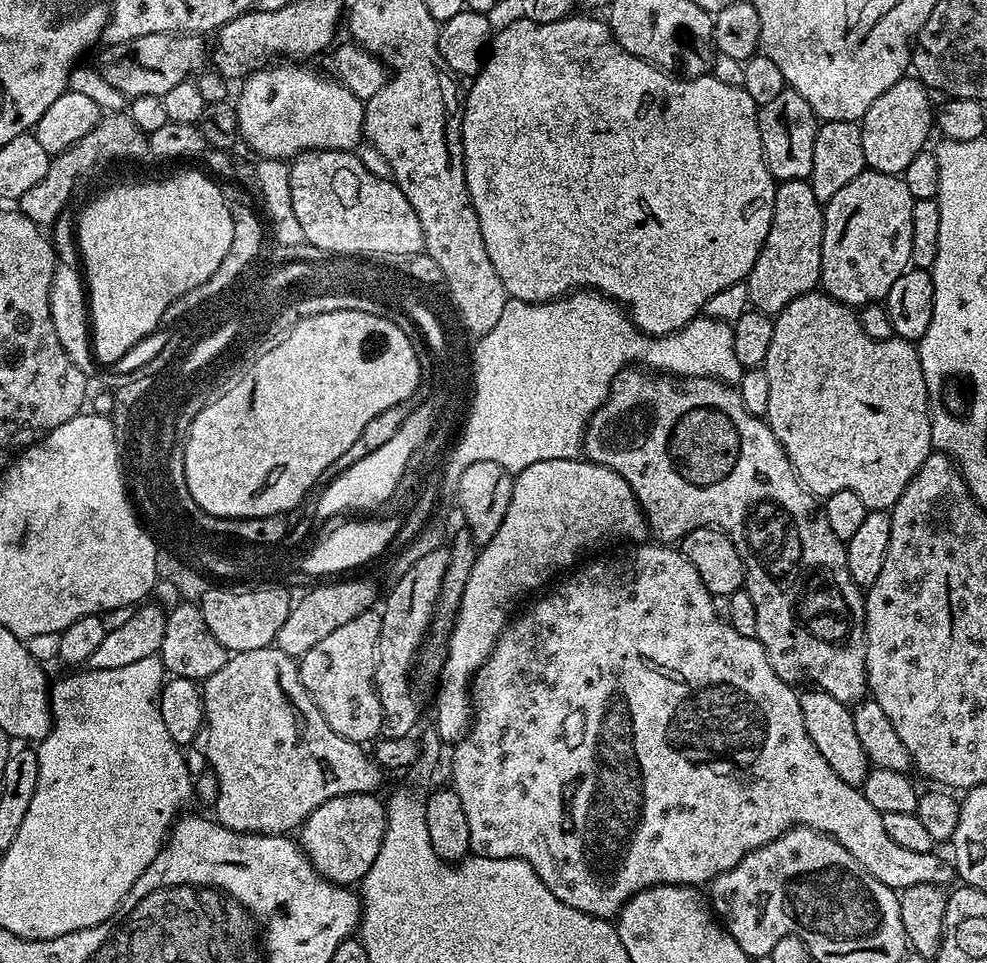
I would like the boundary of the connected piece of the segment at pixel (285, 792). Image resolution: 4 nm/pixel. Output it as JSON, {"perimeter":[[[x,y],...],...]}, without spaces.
{"perimeter":[[[269,646],[229,655],[226,666],[222,666],[222,670],[218,670],[215,674],[210,674],[210,678],[203,681],[202,691],[204,694],[206,736],[208,732],[206,754],[210,766],[214,770],[219,790],[214,816],[219,823],[225,824],[230,830],[266,834],[267,836],[283,836],[299,829],[307,816],[314,810],[318,810],[318,806],[322,806],[322,802],[330,802],[330,798],[349,796],[351,792],[372,794],[377,791],[376,787],[379,786],[380,775],[382,775],[380,765],[376,763],[369,753],[368,756],[364,753],[365,749],[361,745],[350,742],[346,738],[334,734],[334,730],[330,730],[326,718],[322,718],[322,714],[318,710],[318,706],[310,698],[306,686],[302,686],[297,661],[293,657],[287,656],[280,648]]]}

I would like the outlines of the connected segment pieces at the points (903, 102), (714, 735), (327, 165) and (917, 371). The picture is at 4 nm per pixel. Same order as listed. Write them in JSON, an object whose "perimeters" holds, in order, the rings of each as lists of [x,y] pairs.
{"perimeters":[[[[905,78],[894,82],[894,86],[890,86],[890,90],[886,90],[886,94],[882,94],[882,98],[877,98],[874,106],[870,106],[870,110],[866,110],[859,125],[862,134],[864,163],[871,171],[900,176],[906,170],[906,166],[910,166],[914,154],[925,151],[927,144],[924,143],[927,142],[928,135],[934,132],[934,104],[932,108],[932,100],[928,96],[931,96],[929,89],[925,88],[919,79]]],[[[644,542],[633,548],[636,549],[625,560],[592,560],[589,564],[581,563],[575,571],[568,574],[573,574],[573,576],[565,575],[563,577],[565,580],[557,586],[556,592],[545,591],[540,594],[545,594],[545,596],[537,595],[535,597],[537,600],[520,617],[517,615],[515,619],[507,624],[504,632],[498,638],[490,658],[476,672],[476,677],[472,680],[474,719],[469,724],[466,735],[461,740],[455,741],[453,748],[456,749],[452,752],[452,780],[450,780],[451,787],[456,789],[458,798],[462,798],[462,810],[466,810],[466,822],[470,826],[471,855],[524,860],[534,870],[534,874],[538,874],[538,878],[542,878],[542,882],[546,882],[546,886],[554,894],[554,898],[566,902],[566,906],[574,906],[574,910],[582,910],[591,916],[603,916],[605,918],[619,916],[624,904],[630,897],[659,884],[711,885],[712,881],[721,876],[723,872],[728,872],[734,866],[738,866],[738,862],[742,858],[746,858],[746,854],[774,842],[774,838],[778,838],[783,832],[798,827],[813,828],[830,838],[834,838],[842,847],[850,850],[853,858],[871,876],[878,878],[878,882],[882,882],[891,888],[899,890],[910,886],[922,886],[923,884],[951,885],[953,883],[951,880],[954,880],[954,868],[945,857],[944,861],[942,857],[936,856],[935,851],[918,854],[914,850],[906,850],[903,846],[898,846],[898,842],[892,841],[890,834],[886,834],[886,830],[882,827],[883,814],[874,810],[874,806],[870,806],[870,802],[866,802],[863,791],[855,784],[842,782],[842,778],[838,778],[838,774],[834,774],[834,770],[830,770],[826,758],[822,758],[822,754],[818,754],[818,746],[814,746],[814,742],[810,742],[810,734],[806,734],[806,722],[802,722],[802,706],[800,705],[797,689],[793,685],[782,682],[782,678],[778,678],[774,666],[770,666],[770,658],[766,654],[766,650],[760,645],[760,641],[755,636],[738,634],[738,630],[734,630],[727,619],[722,618],[721,613],[720,616],[716,613],[717,601],[706,590],[702,578],[698,578],[698,570],[694,570],[694,566],[690,566],[690,562],[685,558],[684,553],[675,547],[665,546],[660,542]]],[[[326,150],[325,152],[303,152],[295,157],[290,164],[290,194],[294,198],[294,214],[298,223],[302,225],[302,234],[305,241],[316,247],[320,254],[339,254],[341,256],[379,256],[381,258],[416,258],[424,252],[424,235],[422,234],[422,222],[418,222],[418,214],[410,202],[406,202],[406,194],[391,179],[383,180],[380,176],[368,172],[368,168],[356,157],[355,151],[339,152],[338,150]]],[[[813,290],[794,298],[781,312],[775,313],[772,325],[774,326],[774,338],[770,338],[770,350],[766,350],[762,369],[769,379],[770,398],[769,408],[766,415],[770,430],[774,438],[782,446],[782,450],[790,458],[794,466],[796,476],[799,478],[805,488],[817,498],[827,498],[830,494],[838,494],[838,490],[854,490],[862,502],[870,510],[890,510],[902,498],[902,490],[918,474],[922,462],[932,455],[934,449],[932,446],[932,418],[933,409],[928,409],[928,383],[922,374],[922,362],[917,345],[910,340],[901,340],[893,338],[890,340],[875,340],[862,330],[860,317],[847,304],[838,302],[833,296],[828,295],[823,290]]]]}

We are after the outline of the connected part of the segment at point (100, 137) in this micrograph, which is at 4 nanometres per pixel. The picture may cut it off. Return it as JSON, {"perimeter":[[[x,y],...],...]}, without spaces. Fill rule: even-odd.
{"perimeter":[[[128,114],[105,115],[98,122],[98,126],[94,126],[94,130],[90,130],[90,134],[86,134],[86,138],[74,142],[74,146],[70,146],[64,152],[49,159],[46,178],[42,178],[42,182],[38,182],[38,186],[26,190],[26,194],[20,196],[18,210],[26,218],[33,220],[35,224],[41,226],[52,224],[63,214],[64,207],[67,206],[68,199],[71,198],[72,191],[76,188],[76,183],[91,168],[96,168],[99,164],[106,163],[107,160],[136,160],[139,156],[147,157],[148,155],[148,137]]]}

